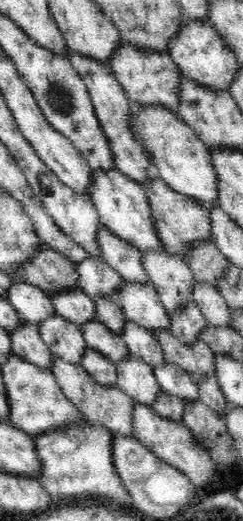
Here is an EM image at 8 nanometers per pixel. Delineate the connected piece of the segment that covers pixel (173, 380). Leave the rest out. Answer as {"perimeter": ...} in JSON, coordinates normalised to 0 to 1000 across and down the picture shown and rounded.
{"perimeter":[[[679,697],[630,704],[630,716],[671,750],[724,758],[761,774],[823,766],[819,741],[749,704]]]}

